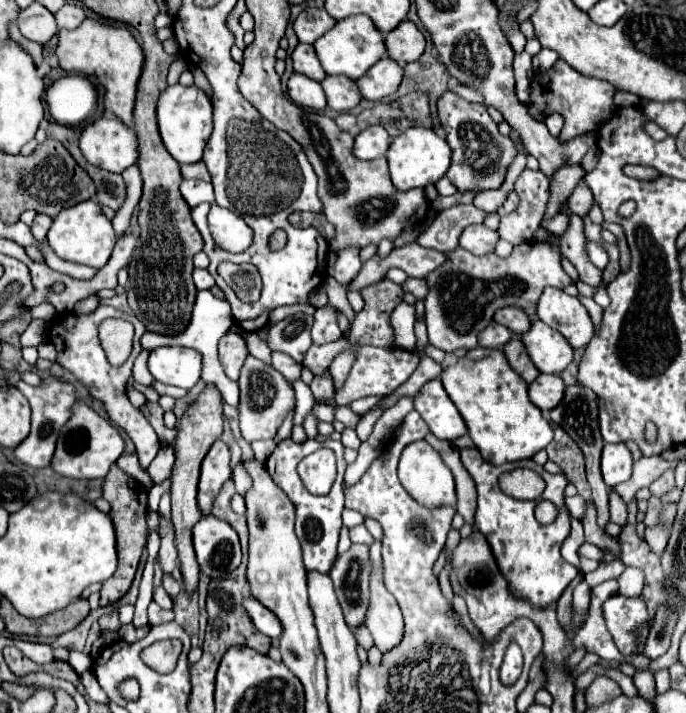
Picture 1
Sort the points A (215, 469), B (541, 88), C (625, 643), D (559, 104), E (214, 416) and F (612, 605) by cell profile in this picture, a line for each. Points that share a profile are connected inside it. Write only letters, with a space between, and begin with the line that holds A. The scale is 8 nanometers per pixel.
A
B D
C F
E

